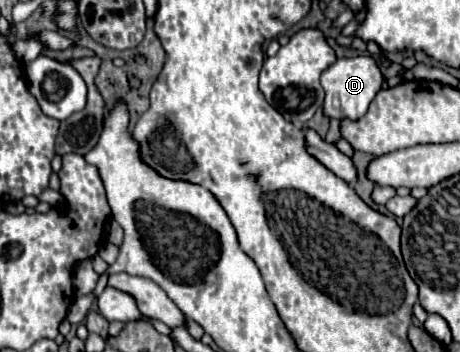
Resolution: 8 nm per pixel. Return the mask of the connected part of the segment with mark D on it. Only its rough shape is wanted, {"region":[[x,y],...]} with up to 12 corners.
{"region":[[371,54],[339,58],[321,76],[323,110],[361,118],[383,84]]}

